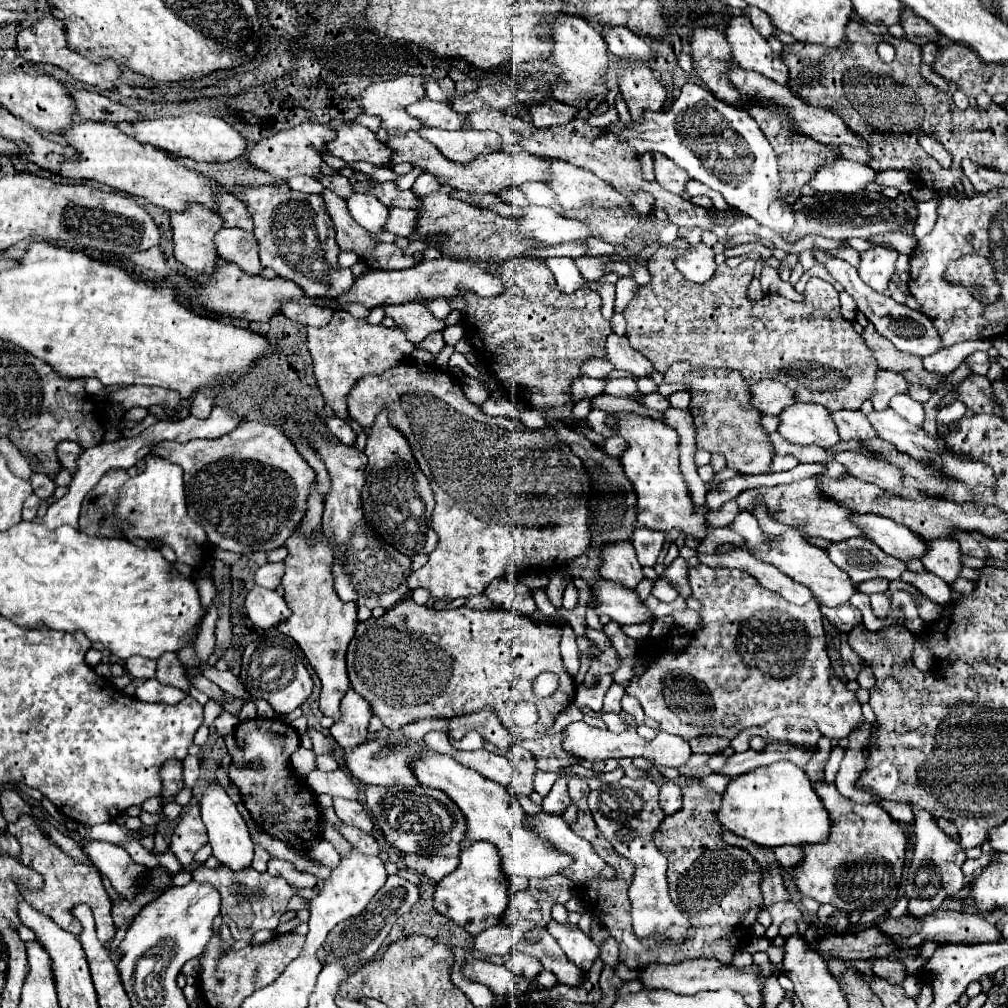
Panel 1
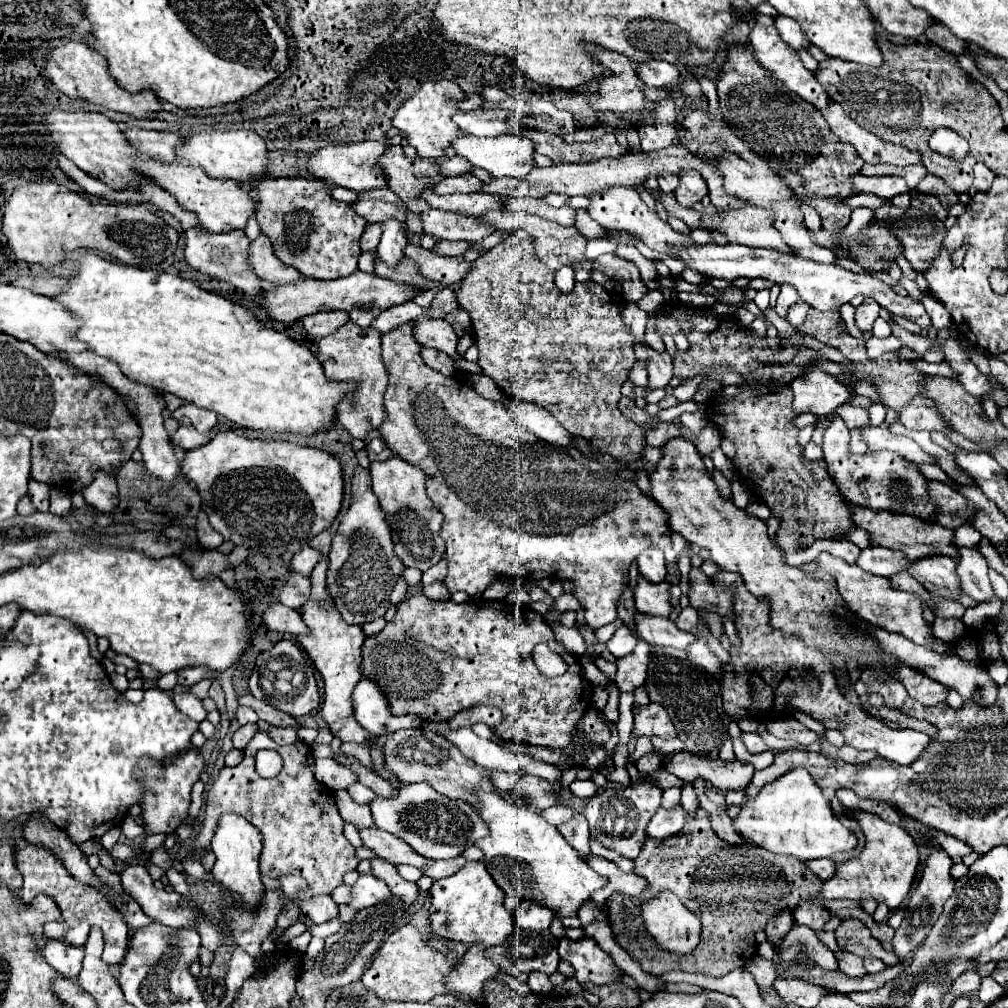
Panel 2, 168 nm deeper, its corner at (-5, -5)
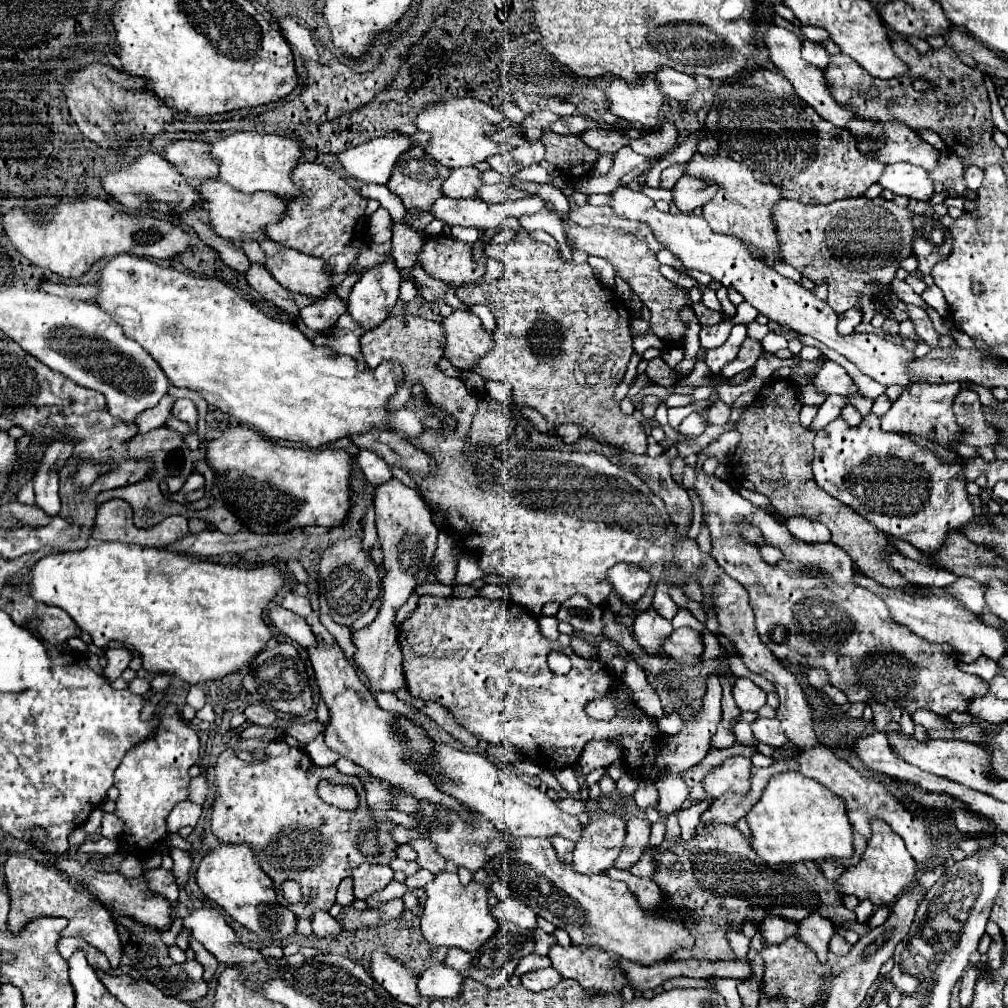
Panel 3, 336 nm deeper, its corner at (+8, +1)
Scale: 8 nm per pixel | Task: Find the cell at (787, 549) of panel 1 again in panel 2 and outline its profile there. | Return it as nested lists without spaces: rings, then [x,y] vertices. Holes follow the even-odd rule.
[[[823,552],[815,562],[803,566],[803,570],[807,570],[807,572],[813,572],[815,568],[821,568],[821,570],[829,572],[837,580],[837,590],[841,592],[843,600],[847,602],[847,608],[853,614],[857,614],[859,618],[863,618],[865,622],[869,622],[873,626],[879,626],[879,628],[883,628],[887,632],[903,634],[909,640],[913,640],[915,644],[929,646],[929,648],[933,648],[939,654],[945,654],[951,648],[947,642],[941,642],[939,638],[933,636],[933,630],[931,630],[929,622],[923,618],[921,600],[917,596],[909,594],[909,592],[901,592],[901,590],[893,588],[889,578],[863,572],[859,566],[855,566],[855,564],[851,566],[851,564],[839,560],[839,558],[833,558],[829,552]],[[931,638],[935,638],[935,640],[931,640]]]

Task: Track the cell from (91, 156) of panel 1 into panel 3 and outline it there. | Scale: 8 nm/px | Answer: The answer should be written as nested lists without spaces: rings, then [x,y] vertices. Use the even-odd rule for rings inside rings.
[[[194,180],[194,188],[202,196],[204,208],[210,212],[210,228],[228,240],[234,240],[236,244],[242,240],[258,240],[266,238],[264,226],[270,222],[278,222],[284,214],[284,200],[276,194],[256,192],[256,194],[244,194],[230,186],[226,186],[220,180]]]

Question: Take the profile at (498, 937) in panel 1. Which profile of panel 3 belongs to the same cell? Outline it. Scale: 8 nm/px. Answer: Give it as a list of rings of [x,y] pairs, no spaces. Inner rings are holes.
[[[448,964],[428,968],[418,980],[418,992],[428,998],[458,998],[462,994],[464,976]]]

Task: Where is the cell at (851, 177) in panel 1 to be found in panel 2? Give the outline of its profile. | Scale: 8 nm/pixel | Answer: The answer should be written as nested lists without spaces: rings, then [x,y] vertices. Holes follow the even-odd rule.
[[[855,176],[853,186],[859,194],[871,192],[871,194],[877,194],[877,196],[887,198],[887,200],[891,200],[897,194],[909,192],[909,186],[901,176],[873,176],[873,178]]]

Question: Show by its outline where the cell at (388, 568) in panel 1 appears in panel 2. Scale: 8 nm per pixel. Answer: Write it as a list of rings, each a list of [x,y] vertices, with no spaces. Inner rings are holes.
[[[357,466],[351,488],[351,506],[345,514],[329,552],[327,590],[333,598],[339,614],[347,624],[365,624],[381,618],[389,606],[399,604],[407,592],[407,584],[401,578],[405,570],[401,560],[393,554],[391,528],[379,508],[377,496],[371,492],[369,470]]]

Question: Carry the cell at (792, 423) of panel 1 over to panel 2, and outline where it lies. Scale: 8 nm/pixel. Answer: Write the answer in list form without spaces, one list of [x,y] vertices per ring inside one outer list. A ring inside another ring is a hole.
[[[835,416],[829,428],[825,430],[823,459],[831,478],[835,480],[835,484],[839,484],[839,492],[843,492],[843,498],[847,502],[861,508],[871,508],[873,512],[887,510],[895,514],[915,514],[931,522],[937,518],[937,506],[931,502],[927,478],[919,472],[919,468],[903,456],[897,456],[897,452],[889,450],[853,454],[849,450],[849,428],[839,416]]]

